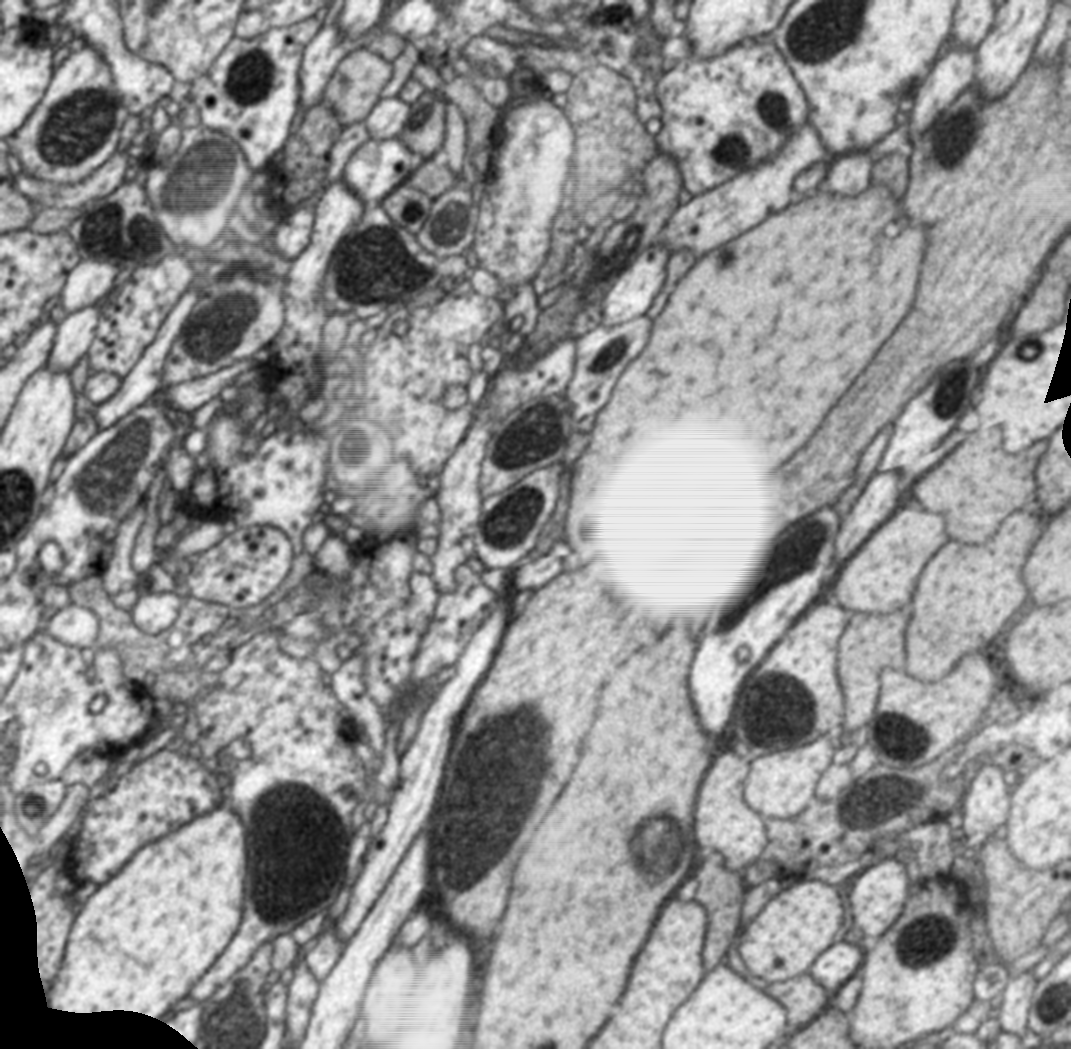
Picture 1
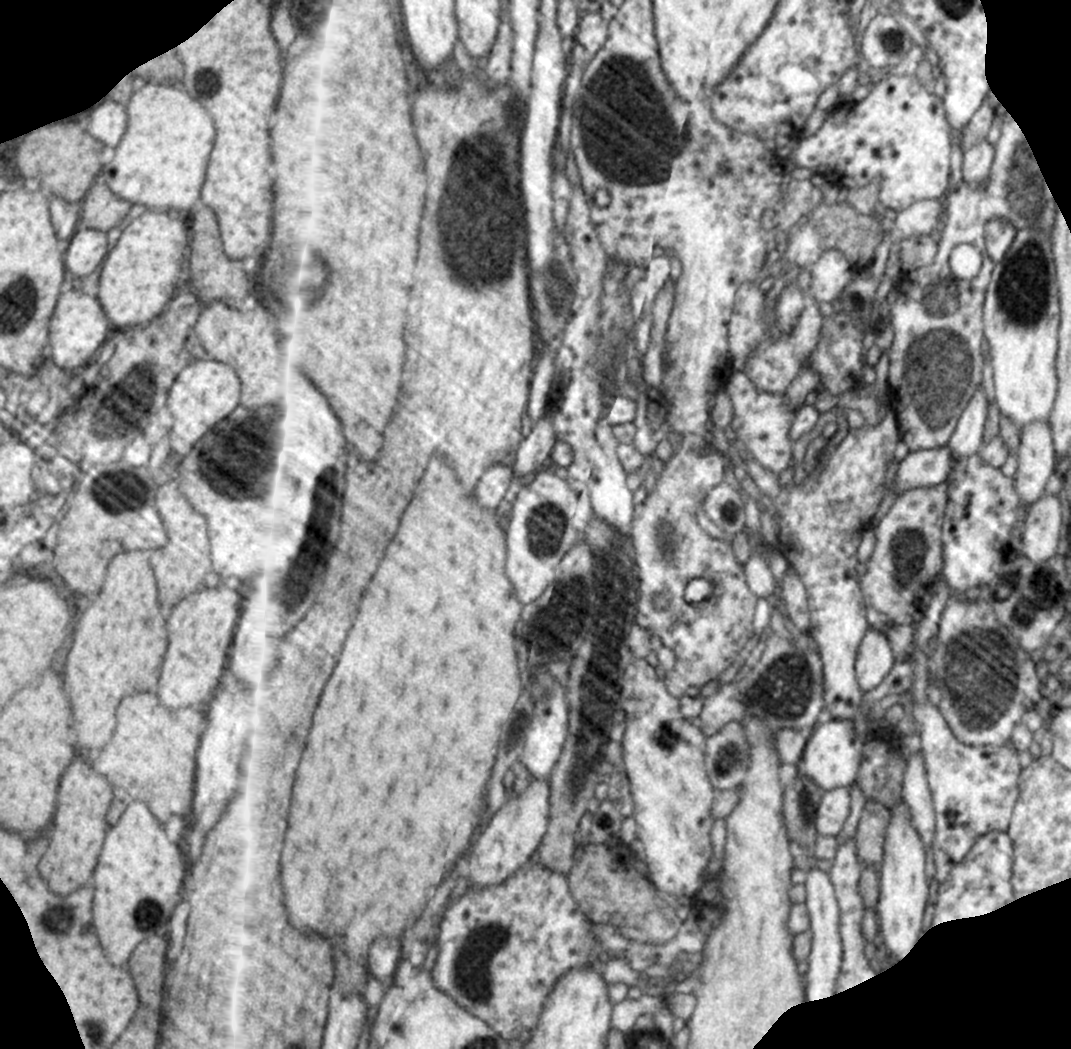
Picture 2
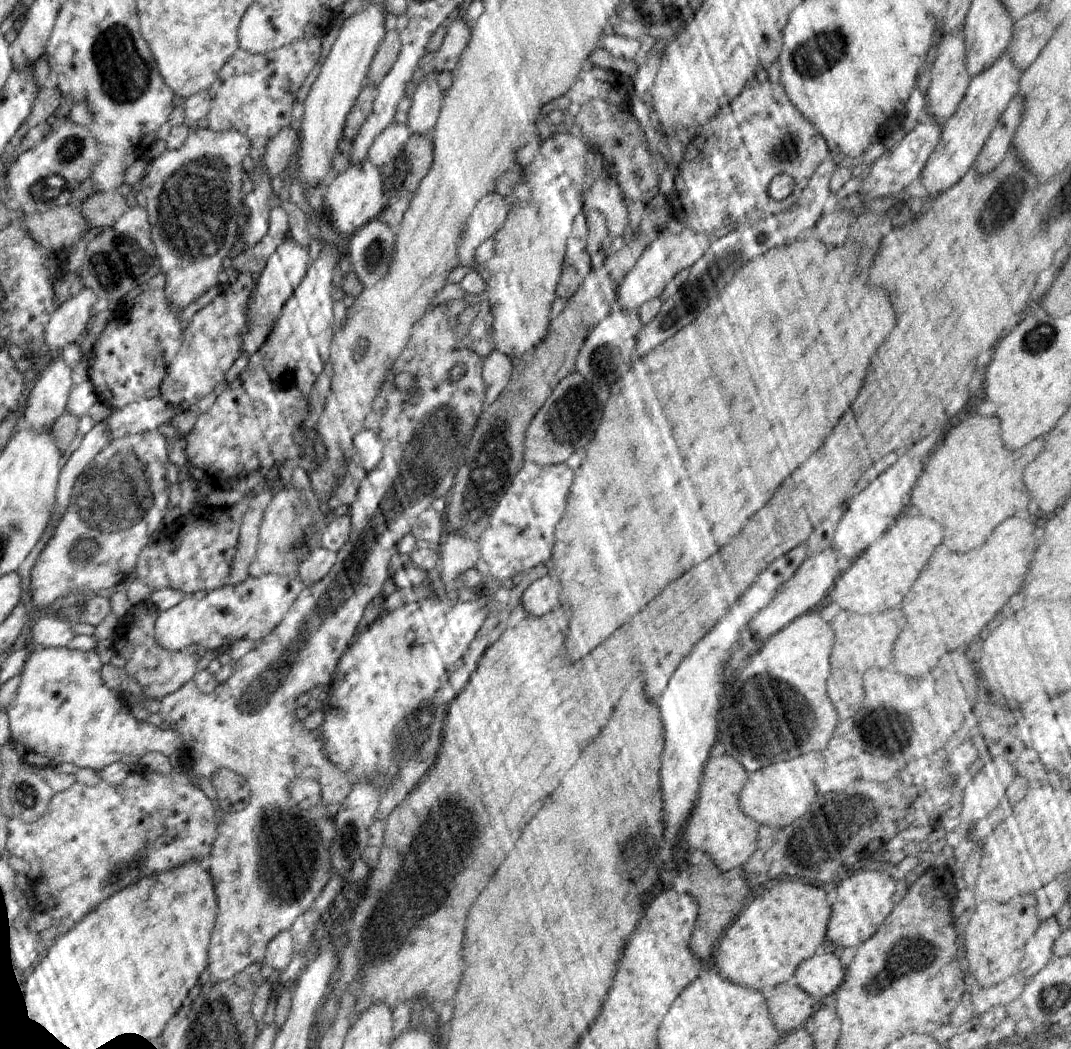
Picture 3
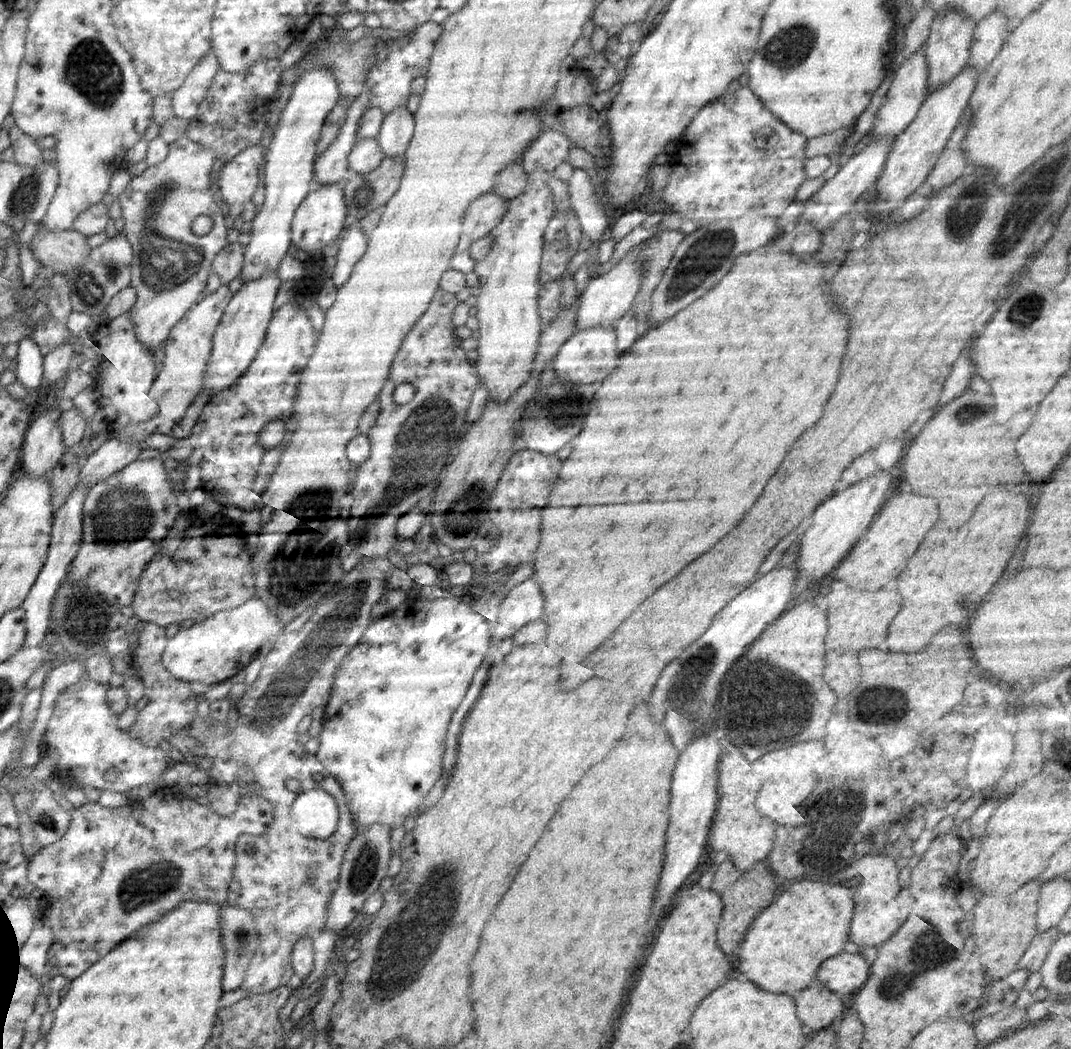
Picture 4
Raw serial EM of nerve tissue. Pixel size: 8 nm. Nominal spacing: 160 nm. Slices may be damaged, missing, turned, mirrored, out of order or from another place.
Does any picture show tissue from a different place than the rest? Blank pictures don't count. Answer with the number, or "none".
none

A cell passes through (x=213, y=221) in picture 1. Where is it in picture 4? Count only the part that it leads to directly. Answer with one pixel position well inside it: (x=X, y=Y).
(x=170, y=264)

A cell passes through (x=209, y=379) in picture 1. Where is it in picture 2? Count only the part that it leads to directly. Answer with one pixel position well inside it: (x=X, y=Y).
(x=926, y=467)

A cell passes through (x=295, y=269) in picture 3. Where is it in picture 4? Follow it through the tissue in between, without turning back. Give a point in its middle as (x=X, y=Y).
(x=238, y=339)

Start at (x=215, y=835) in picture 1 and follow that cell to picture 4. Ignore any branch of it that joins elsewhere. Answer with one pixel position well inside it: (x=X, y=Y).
(x=139, y=1019)

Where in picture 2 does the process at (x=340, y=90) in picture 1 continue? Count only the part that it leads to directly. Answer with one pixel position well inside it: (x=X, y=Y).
(x=868, y=839)

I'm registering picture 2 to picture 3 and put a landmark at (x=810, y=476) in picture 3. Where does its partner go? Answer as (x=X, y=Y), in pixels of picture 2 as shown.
(x=302, y=687)

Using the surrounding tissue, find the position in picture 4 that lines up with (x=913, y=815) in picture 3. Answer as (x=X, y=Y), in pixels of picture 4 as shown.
(x=915, y=796)

